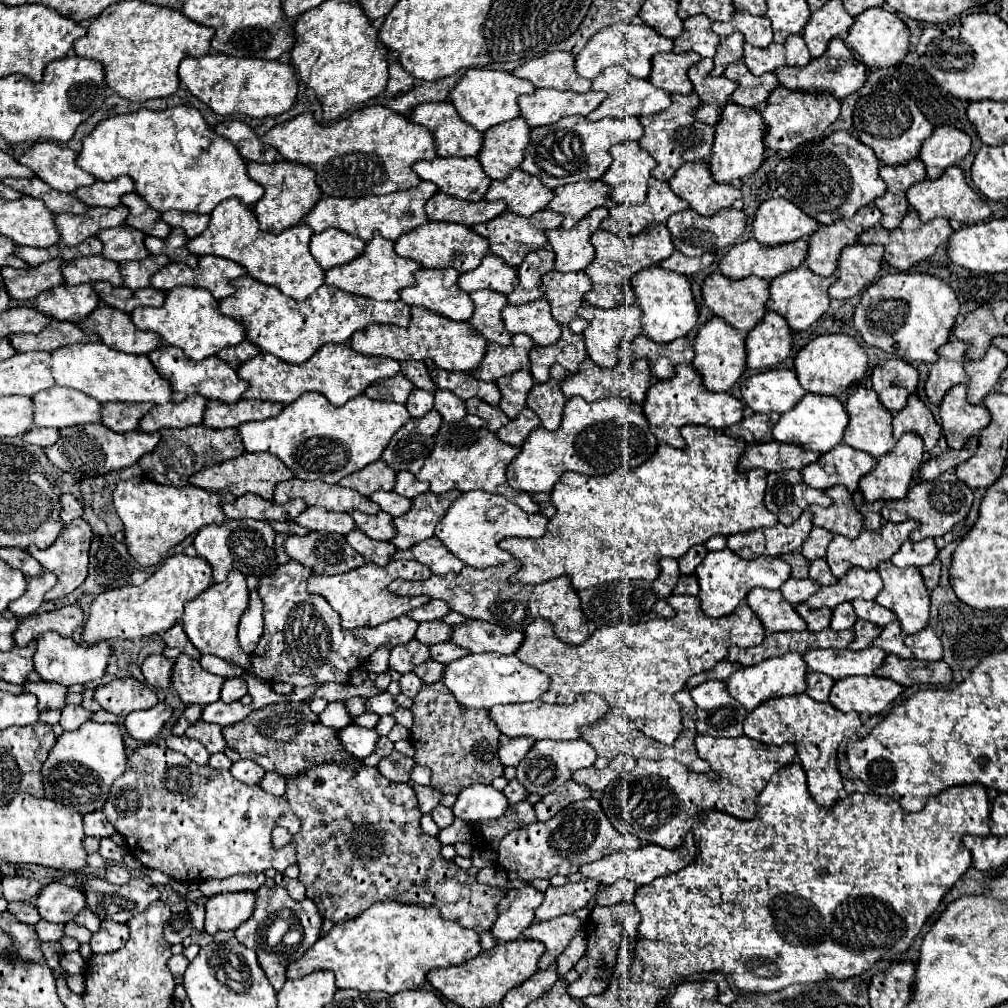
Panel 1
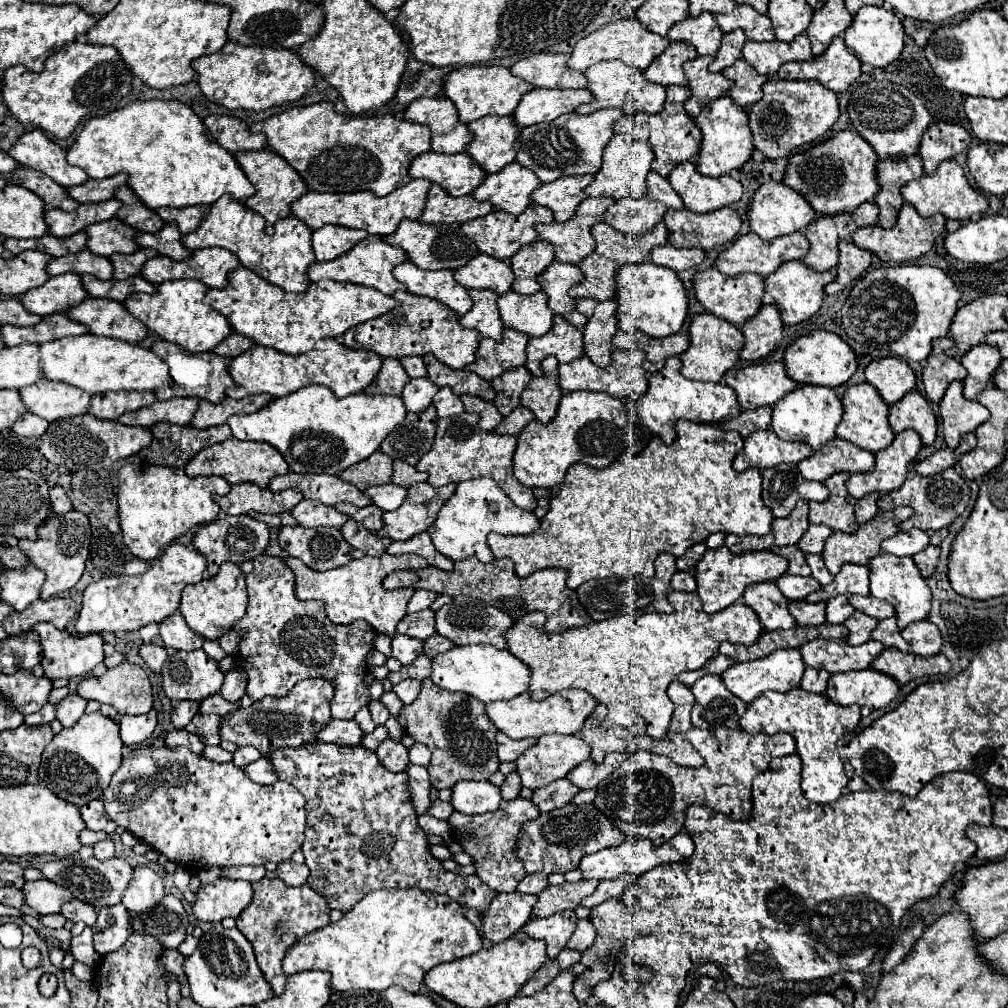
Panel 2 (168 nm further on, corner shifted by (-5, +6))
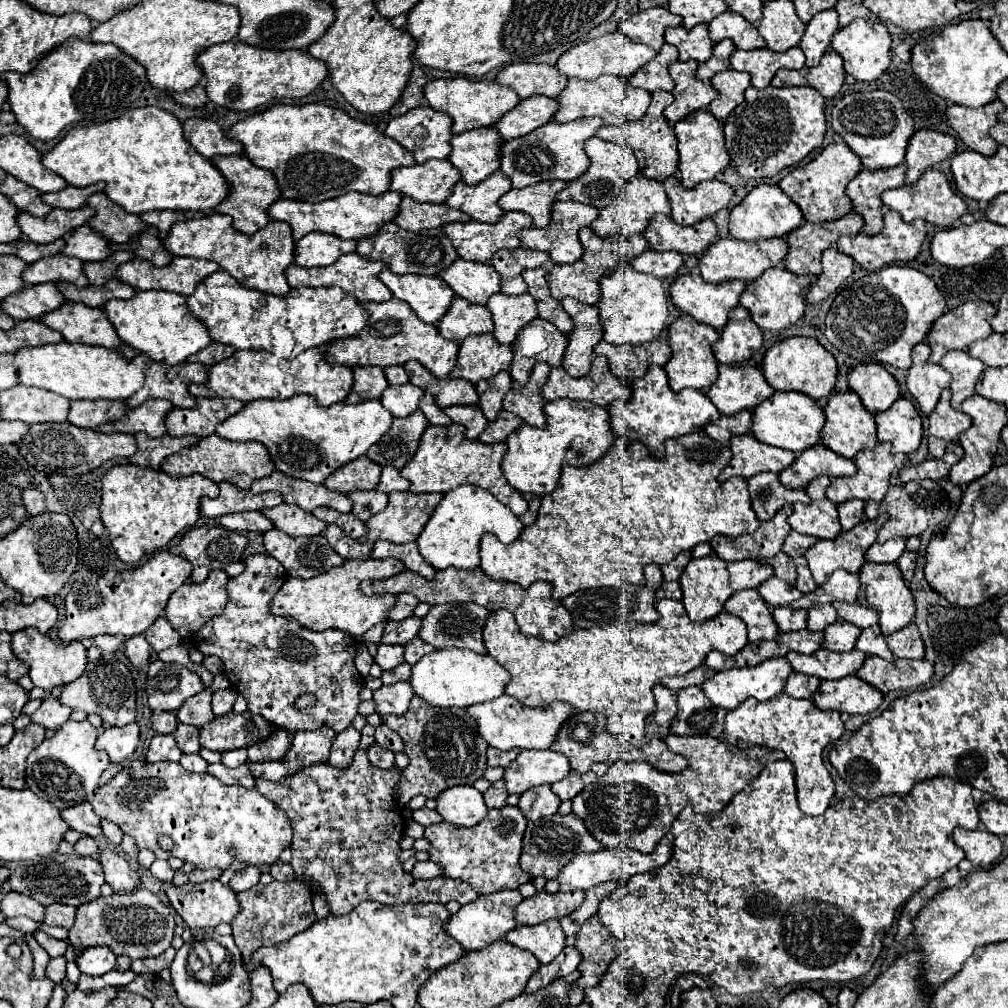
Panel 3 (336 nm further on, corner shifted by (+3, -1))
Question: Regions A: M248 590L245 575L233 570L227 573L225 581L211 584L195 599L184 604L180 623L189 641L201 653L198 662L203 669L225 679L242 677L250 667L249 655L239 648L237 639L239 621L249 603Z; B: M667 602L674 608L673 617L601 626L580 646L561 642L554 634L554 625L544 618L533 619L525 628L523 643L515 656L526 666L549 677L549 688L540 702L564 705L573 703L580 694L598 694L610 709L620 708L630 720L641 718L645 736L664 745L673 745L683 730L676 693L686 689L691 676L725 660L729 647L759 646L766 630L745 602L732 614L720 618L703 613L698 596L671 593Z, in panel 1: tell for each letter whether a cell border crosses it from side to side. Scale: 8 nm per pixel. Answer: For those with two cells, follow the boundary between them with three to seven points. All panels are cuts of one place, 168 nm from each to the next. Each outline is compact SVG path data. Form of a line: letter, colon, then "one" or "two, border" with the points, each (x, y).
A: two, border (201, 655), (204, 653), (218, 656), (233, 661), (246, 670)
B: one

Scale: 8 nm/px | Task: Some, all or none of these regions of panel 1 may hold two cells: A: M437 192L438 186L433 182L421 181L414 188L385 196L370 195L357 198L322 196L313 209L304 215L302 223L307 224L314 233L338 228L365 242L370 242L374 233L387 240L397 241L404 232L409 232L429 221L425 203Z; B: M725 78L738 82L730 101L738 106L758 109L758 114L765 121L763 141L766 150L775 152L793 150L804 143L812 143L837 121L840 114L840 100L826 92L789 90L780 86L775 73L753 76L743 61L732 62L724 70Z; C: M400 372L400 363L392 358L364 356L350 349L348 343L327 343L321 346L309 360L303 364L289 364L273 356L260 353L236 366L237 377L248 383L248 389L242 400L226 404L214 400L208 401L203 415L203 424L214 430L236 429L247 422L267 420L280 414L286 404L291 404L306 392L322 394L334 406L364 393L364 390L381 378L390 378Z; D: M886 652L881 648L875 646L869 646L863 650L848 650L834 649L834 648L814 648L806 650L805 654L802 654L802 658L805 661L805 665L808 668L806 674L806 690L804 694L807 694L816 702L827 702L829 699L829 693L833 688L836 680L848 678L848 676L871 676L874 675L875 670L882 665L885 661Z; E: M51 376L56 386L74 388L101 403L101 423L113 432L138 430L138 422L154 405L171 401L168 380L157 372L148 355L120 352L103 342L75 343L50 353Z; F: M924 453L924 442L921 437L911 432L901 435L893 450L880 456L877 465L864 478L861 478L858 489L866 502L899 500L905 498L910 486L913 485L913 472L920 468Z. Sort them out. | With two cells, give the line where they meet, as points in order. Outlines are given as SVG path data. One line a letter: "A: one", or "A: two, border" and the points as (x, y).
A: one
B: two, border (779, 85), (770, 92), (764, 103), (757, 108)
C: two, border (242, 399), (256, 398), (276, 401), (283, 405)
D: two, border (808, 671), (826, 673), (835, 680)
E: two, border (101, 403), (105, 401), (149, 401), (154, 404)
F: one

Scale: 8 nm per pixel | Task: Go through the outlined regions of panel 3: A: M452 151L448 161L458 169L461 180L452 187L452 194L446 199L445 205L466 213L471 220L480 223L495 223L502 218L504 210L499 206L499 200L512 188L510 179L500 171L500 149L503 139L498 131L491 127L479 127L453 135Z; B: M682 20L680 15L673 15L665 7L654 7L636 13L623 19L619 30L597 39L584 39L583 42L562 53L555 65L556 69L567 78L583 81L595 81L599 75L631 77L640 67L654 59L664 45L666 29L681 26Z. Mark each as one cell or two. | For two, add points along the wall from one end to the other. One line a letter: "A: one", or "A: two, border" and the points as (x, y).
A: two, border (498, 170), (473, 184), (468, 184), (461, 180)
B: two, border (618, 30), (633, 42), (646, 44), (657, 51)

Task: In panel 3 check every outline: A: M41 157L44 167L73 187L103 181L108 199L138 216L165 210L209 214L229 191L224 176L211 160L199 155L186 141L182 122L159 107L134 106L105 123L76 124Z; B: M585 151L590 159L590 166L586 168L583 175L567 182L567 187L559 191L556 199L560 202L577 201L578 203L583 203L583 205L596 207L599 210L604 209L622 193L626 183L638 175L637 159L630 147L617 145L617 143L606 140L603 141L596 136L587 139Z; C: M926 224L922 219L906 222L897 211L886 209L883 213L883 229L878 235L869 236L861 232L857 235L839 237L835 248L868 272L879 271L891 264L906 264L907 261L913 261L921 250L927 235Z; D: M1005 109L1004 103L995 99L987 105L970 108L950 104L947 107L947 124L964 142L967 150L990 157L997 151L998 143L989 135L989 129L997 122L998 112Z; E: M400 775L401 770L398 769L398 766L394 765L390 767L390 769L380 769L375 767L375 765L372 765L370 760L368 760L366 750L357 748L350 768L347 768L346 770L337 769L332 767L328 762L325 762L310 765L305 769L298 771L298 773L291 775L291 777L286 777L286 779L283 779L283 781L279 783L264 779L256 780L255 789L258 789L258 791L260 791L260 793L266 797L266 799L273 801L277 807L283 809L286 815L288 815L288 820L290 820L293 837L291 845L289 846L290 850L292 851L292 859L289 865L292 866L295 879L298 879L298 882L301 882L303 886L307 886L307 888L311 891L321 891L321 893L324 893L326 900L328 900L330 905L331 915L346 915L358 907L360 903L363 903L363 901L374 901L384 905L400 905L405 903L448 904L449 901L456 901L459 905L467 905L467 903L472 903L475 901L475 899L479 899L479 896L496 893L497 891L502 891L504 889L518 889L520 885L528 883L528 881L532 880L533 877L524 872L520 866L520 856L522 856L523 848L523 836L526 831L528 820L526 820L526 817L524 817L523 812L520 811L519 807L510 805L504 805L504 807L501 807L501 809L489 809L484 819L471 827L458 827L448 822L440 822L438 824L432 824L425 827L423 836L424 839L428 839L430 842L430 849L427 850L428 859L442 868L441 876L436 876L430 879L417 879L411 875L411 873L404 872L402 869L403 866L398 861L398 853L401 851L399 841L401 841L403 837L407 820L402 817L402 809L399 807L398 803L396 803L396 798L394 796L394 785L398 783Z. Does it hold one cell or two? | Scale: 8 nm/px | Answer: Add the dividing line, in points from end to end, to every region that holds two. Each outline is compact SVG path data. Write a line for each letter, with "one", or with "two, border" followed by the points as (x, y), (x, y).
A: one
B: one
C: one
D: one
E: two, border (441, 876), (445, 875), (464, 881), (479, 895)

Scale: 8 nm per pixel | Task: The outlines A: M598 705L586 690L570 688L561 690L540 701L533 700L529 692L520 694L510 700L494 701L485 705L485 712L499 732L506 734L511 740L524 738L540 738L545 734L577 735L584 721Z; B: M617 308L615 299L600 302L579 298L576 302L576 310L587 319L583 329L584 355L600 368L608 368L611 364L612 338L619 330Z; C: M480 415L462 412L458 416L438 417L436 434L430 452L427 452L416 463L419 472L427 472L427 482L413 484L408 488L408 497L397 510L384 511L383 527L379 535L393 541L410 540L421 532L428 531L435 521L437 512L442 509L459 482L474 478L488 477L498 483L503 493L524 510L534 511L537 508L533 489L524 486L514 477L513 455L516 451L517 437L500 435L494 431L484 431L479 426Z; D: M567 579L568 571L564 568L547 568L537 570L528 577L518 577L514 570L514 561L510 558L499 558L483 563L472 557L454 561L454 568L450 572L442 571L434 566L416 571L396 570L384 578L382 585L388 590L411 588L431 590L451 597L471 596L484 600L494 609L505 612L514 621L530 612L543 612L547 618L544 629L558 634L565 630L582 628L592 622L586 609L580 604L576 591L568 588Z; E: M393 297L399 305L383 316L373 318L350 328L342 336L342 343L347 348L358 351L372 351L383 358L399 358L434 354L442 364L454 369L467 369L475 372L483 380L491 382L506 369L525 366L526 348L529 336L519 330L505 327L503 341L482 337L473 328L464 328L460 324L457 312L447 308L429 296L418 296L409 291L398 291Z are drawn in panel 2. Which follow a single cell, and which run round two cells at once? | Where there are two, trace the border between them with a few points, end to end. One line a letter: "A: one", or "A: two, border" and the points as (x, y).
A: one
B: one
C: two, border (427, 482), (433, 486), (441, 486), (451, 482), (457, 484)
D: one
E: two, border (482, 337), (475, 351), (475, 358), (466, 368)

